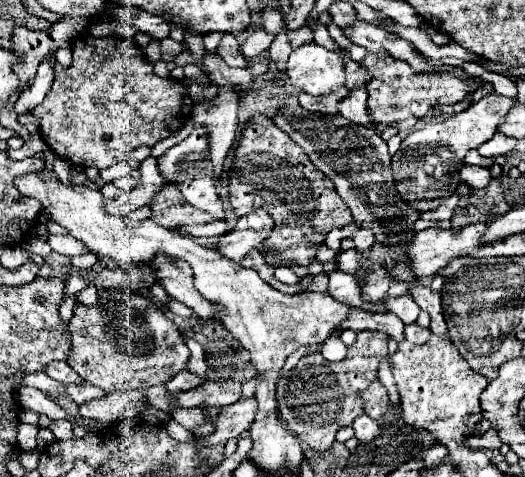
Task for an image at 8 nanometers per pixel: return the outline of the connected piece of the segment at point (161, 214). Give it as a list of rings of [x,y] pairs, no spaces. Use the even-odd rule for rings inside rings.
[[[166,183],[156,193],[150,207],[152,219],[158,225],[178,231],[180,235],[219,237],[226,232],[226,223],[223,220],[215,219],[210,213],[188,205],[180,189],[176,189],[176,185],[172,183]]]

